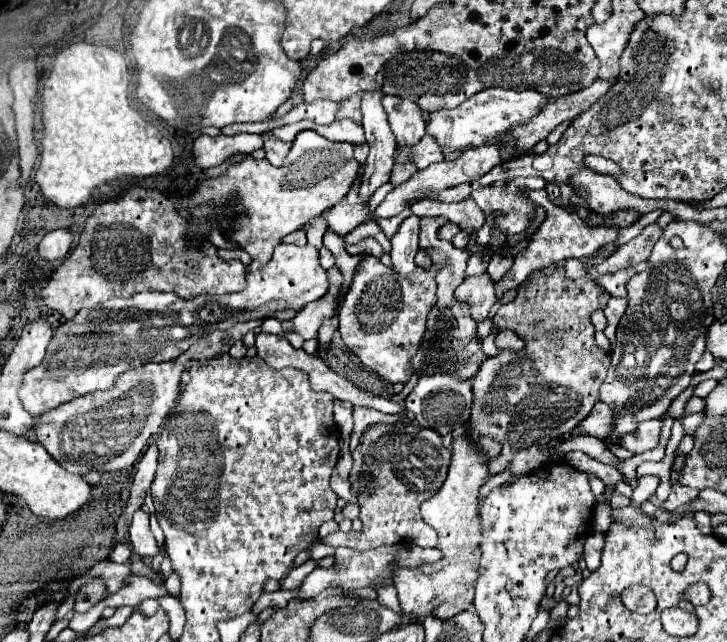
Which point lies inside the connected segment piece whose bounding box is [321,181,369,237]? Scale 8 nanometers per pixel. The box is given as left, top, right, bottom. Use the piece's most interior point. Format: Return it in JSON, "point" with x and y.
{"point":[345,216]}

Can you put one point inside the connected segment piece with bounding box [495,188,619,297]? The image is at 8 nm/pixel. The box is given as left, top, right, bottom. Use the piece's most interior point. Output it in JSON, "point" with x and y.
{"point":[563,234]}

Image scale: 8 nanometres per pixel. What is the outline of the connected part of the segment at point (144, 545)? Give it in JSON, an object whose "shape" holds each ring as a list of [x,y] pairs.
{"shape":[[[135,511],[131,525],[129,525],[129,537],[133,541],[135,553],[139,553],[141,557],[155,557],[159,555],[159,545],[149,529],[149,515],[145,511]]]}

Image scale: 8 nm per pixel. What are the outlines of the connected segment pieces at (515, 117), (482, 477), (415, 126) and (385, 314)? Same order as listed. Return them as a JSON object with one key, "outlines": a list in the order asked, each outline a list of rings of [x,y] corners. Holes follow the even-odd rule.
{"outlines":[[[[485,89],[481,93],[475,93],[475,97],[471,97],[469,101],[463,101],[457,109],[449,109],[449,111],[441,111],[441,113],[433,113],[429,115],[429,123],[427,123],[427,133],[433,135],[437,139],[437,143],[441,145],[445,157],[451,157],[451,151],[455,149],[469,149],[469,147],[477,147],[483,143],[499,143],[501,145],[501,155],[507,159],[519,157],[511,145],[511,137],[505,139],[505,131],[515,125],[521,123],[529,117],[533,117],[535,113],[539,113],[541,105],[545,105],[547,97],[543,97],[541,93],[533,91],[533,89],[525,89],[525,91],[513,91],[513,89]],[[445,117],[451,119],[451,127],[445,127]]],[[[457,437],[453,441],[453,455],[447,479],[443,487],[421,505],[421,515],[425,523],[429,523],[437,535],[439,545],[437,549],[443,553],[443,557],[435,563],[425,563],[419,567],[399,567],[393,573],[393,583],[399,593],[399,605],[403,617],[415,617],[423,621],[425,617],[433,615],[437,619],[451,619],[457,613],[465,611],[473,603],[475,593],[475,581],[477,581],[477,567],[479,567],[479,517],[477,517],[477,499],[479,499],[479,487],[489,479],[487,473],[487,457],[495,457],[499,453],[499,447],[495,441],[481,441],[483,445],[469,445],[465,437]]],[[[385,95],[381,103],[399,145],[399,155],[395,155],[395,163],[405,165],[411,161],[411,155],[407,153],[409,147],[417,145],[419,139],[425,135],[423,113],[415,103],[401,101],[401,97],[393,97],[393,95]]],[[[369,255],[359,263],[359,269],[355,271],[353,283],[351,283],[349,291],[345,293],[345,297],[341,301],[341,309],[339,309],[337,319],[339,319],[339,333],[341,333],[341,339],[343,339],[345,347],[351,349],[355,355],[359,355],[363,365],[369,371],[375,371],[385,381],[407,383],[413,375],[411,357],[423,341],[427,311],[435,303],[435,289],[437,289],[435,273],[437,273],[437,269],[433,265],[431,271],[425,271],[425,269],[419,267],[417,273],[413,273],[411,279],[397,277],[397,273],[391,267],[383,265],[379,259]]]]}

